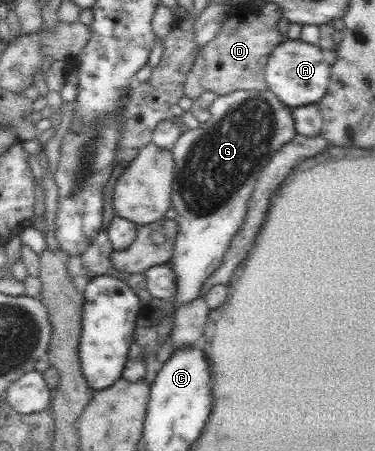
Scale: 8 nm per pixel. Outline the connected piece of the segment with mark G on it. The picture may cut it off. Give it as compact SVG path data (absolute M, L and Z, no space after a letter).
M237 90L224 96L219 95L210 110L211 119L199 124L199 128L195 130L188 129L182 132L178 142L175 142L170 151L175 160L171 204L177 211L174 221L178 228L175 248L170 260L173 264L173 272L177 276L177 293L175 293L177 299L172 303L175 310L181 304L193 302L201 293L203 282L219 268L233 235L237 235L239 227L243 227L249 197L255 189L255 183L259 180L261 171L297 134L292 108L278 100L277 96L269 90L264 92Z

